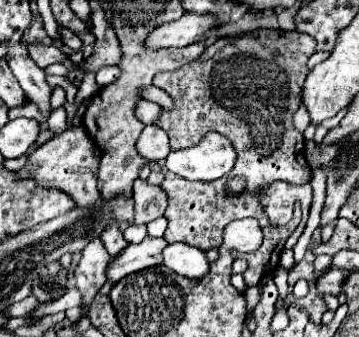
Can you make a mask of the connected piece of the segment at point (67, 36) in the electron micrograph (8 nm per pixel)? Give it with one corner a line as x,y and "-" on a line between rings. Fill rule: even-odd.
60,27
60,33
62,33
62,43
66,47
70,47
72,51
82,51
82,41
80,41
80,37
76,33
72,33
72,31
64,29
64,27

